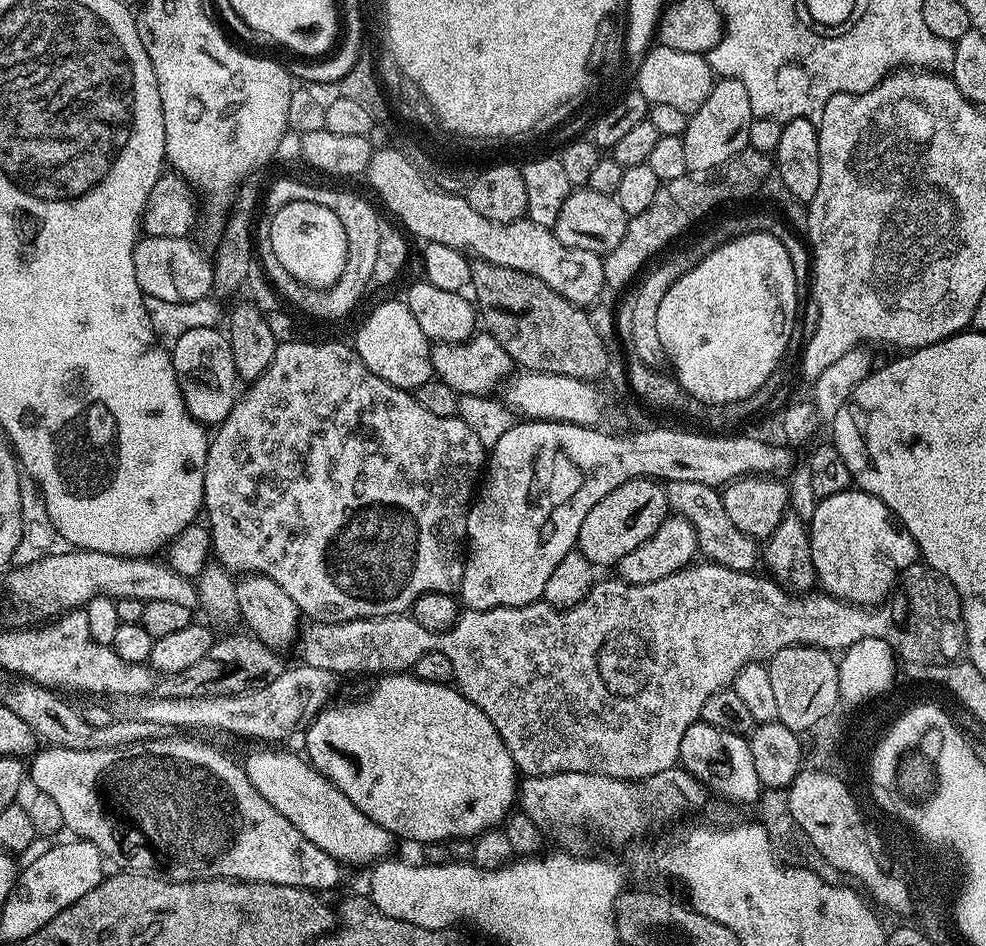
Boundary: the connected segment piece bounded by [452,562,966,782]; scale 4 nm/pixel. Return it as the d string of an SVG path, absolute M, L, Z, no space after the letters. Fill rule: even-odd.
M693 562L688 565L687 568L680 568L676 572L671 572L668 576L663 576L652 582L646 582L645 584L625 584L623 580L619 578L613 578L613 580L600 580L597 579L595 583L588 589L586 595L581 598L578 603L569 608L552 608L549 604L543 602L537 602L535 604L527 604L526 606L510 606L509 608L491 608L490 610L482 610L477 612L475 610L469 611L467 614L468 620L461 619L458 624L458 631L460 633L456 636L456 648L460 651L458 654L452 656L452 665L454 666L454 674L456 675L454 684L455 687L466 697L470 702L474 702L474 706L478 706L478 710L482 710L482 714L486 714L486 718L490 718L490 722L494 722L494 730L498 730L498 734L502 738L502 742L506 746L506 750L512 755L512 761L515 762L517 769L525 777L530 776L549 776L550 774L558 774L559 772L592 772L595 776L609 776L610 778L618 778L619 780L634 780L637 782L647 782L651 776L663 777L664 772L668 772L672 767L677 767L680 759L680 747L682 746L682 734L686 734L686 730L691 724L697 723L700 720L700 711L702 706L706 702L706 698L710 698L710 694L720 691L722 688L727 688L732 683L732 679L736 677L737 672L744 664L755 664L757 662L767 662L778 650L783 648L789 648L795 644L805 644L811 648L823 648L825 650L843 650L854 646L854 642L862 642L866 638L878 638L888 643L889 649L901 661L904 660L911 666L927 666L929 664L946 664L949 662L956 662L961 659L962 653L966 648L966 641L964 638L964 622L962 619L962 606L960 605L960 595L956 593L956 588L952 585L949 580L945 580L936 575L935 572L929 570L923 563L917 562L912 565L911 568L907 569L902 576L902 584L904 580L904 608L888 608L889 606L861 606L858 604L850 604L847 600L837 600L835 596L829 596L827 594L808 594L800 595L793 594L786 588L781 588L775 580L769 578L767 575L751 574L749 572L735 572L730 570L726 566L721 564L713 564L711 562Z

